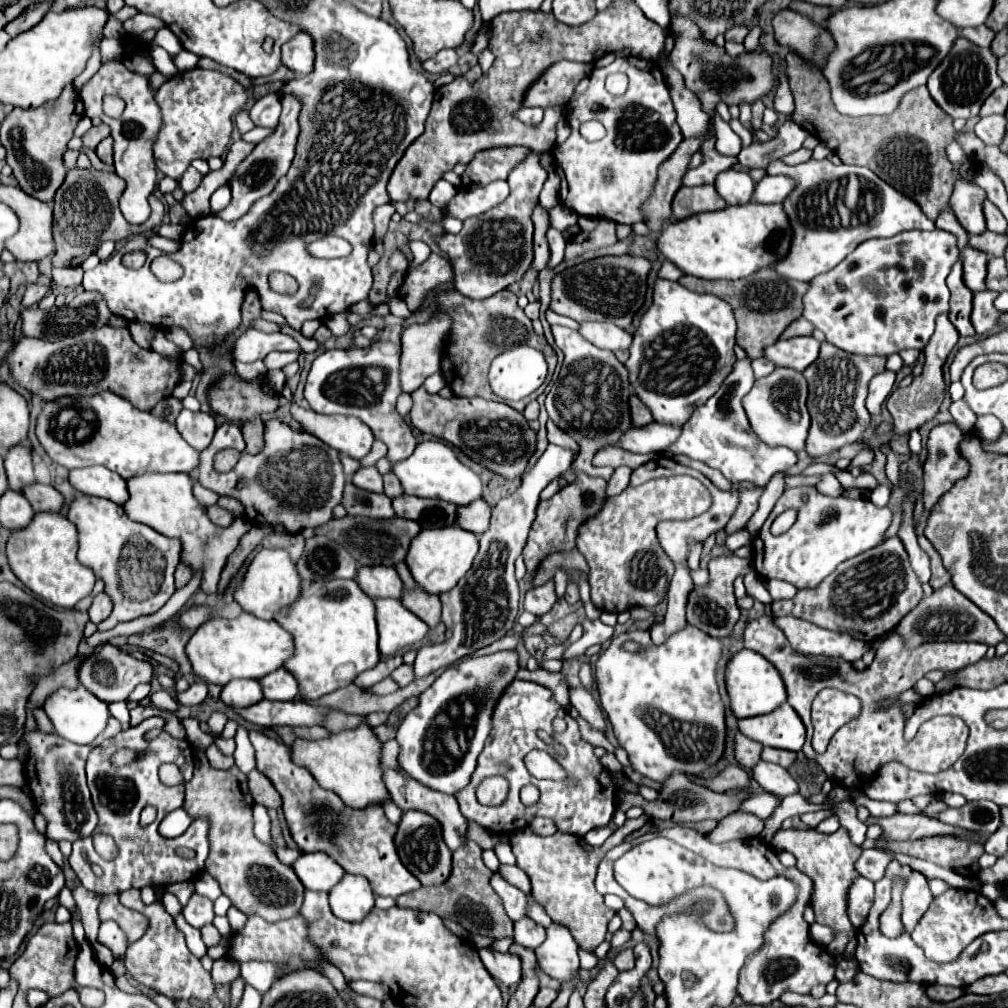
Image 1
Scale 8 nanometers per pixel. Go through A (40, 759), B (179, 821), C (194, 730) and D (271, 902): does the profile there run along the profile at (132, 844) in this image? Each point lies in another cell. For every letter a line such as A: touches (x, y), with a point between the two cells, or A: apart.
A: touches (89, 789)
B: touches (169, 837)
C: touches (189, 742)
D: touches (207, 835)

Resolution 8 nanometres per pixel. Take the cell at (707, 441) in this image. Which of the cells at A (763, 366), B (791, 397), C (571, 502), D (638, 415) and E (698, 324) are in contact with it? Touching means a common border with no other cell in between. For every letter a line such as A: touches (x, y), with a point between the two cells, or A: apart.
A: touches (753, 369)
B: touches (755, 433)
C: apart
D: apart
E: touches (711, 395)

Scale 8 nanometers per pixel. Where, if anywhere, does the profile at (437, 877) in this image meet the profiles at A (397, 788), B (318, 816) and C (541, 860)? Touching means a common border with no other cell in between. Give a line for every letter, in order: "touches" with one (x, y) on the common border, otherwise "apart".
A: touches (436, 821)
B: touches (400, 858)
C: apart

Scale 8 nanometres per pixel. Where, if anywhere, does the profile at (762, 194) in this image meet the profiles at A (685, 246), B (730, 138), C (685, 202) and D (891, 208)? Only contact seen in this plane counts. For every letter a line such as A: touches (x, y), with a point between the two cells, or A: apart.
A: touches (766, 203)
B: apart
C: apart
D: touches (788, 177)

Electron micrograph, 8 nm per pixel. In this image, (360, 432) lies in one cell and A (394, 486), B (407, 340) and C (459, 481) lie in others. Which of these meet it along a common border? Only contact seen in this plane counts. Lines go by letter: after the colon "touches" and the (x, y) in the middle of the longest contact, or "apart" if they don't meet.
A: apart
B: apart
C: apart

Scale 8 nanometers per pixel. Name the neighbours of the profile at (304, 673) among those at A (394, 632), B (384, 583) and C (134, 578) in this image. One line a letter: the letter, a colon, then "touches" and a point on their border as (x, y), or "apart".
A: touches (376, 627)
B: touches (362, 589)
C: apart

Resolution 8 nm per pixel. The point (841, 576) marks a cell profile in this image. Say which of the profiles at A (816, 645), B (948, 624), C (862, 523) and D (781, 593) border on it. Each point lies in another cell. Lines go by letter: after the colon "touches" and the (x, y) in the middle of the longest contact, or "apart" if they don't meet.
A: touches (824, 627)
B: touches (907, 613)
C: touches (841, 563)
D: touches (788, 598)

